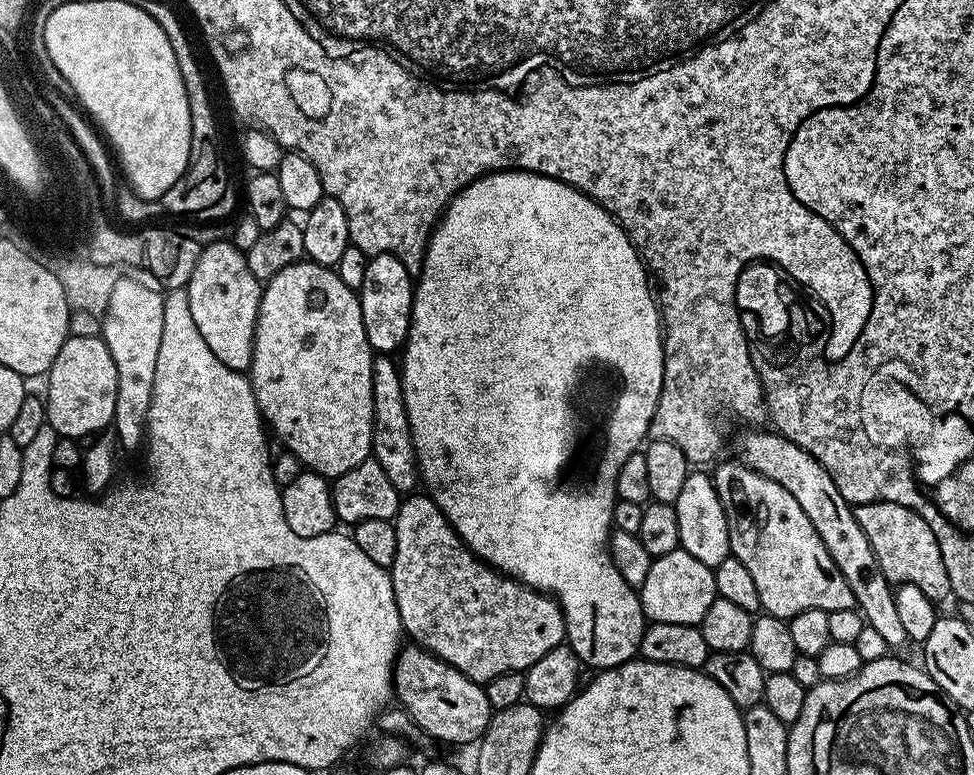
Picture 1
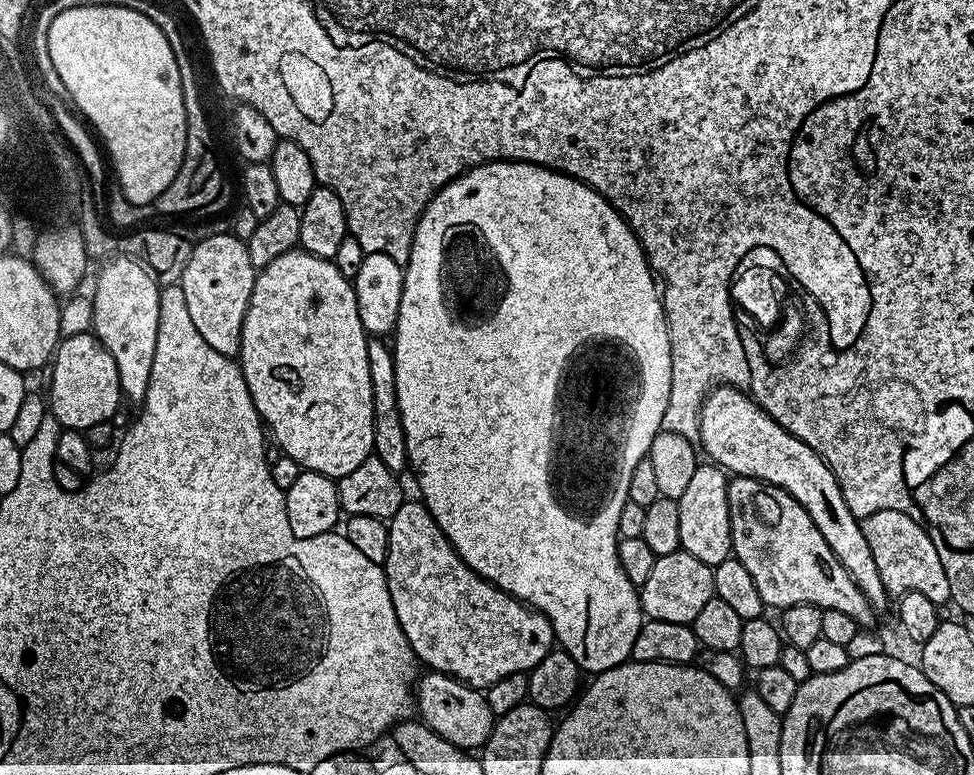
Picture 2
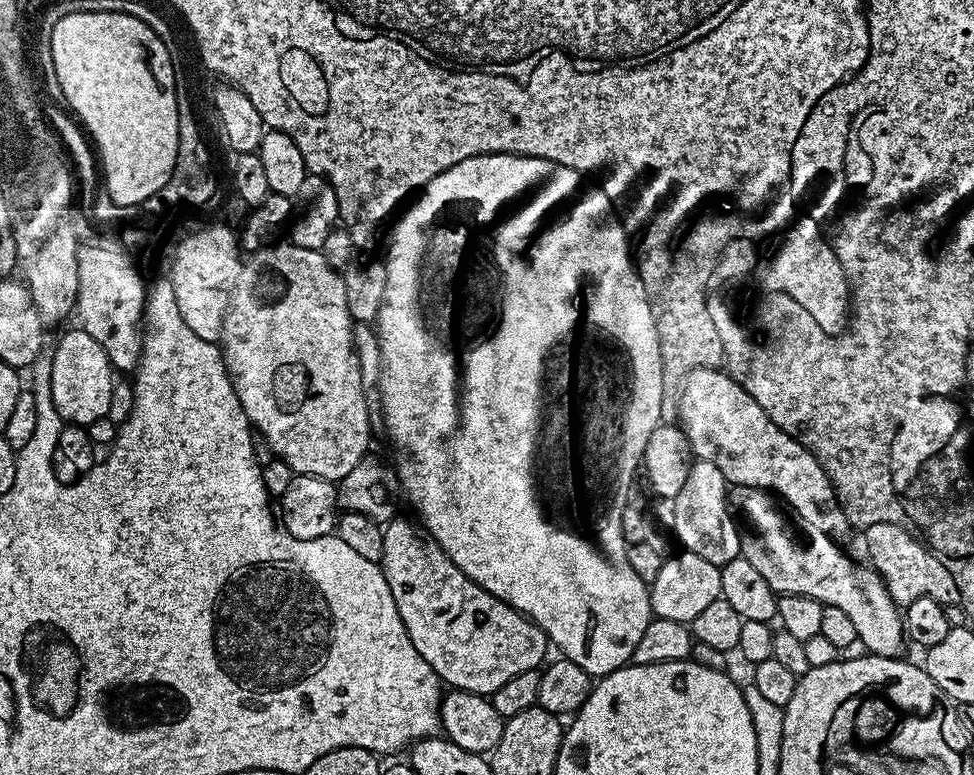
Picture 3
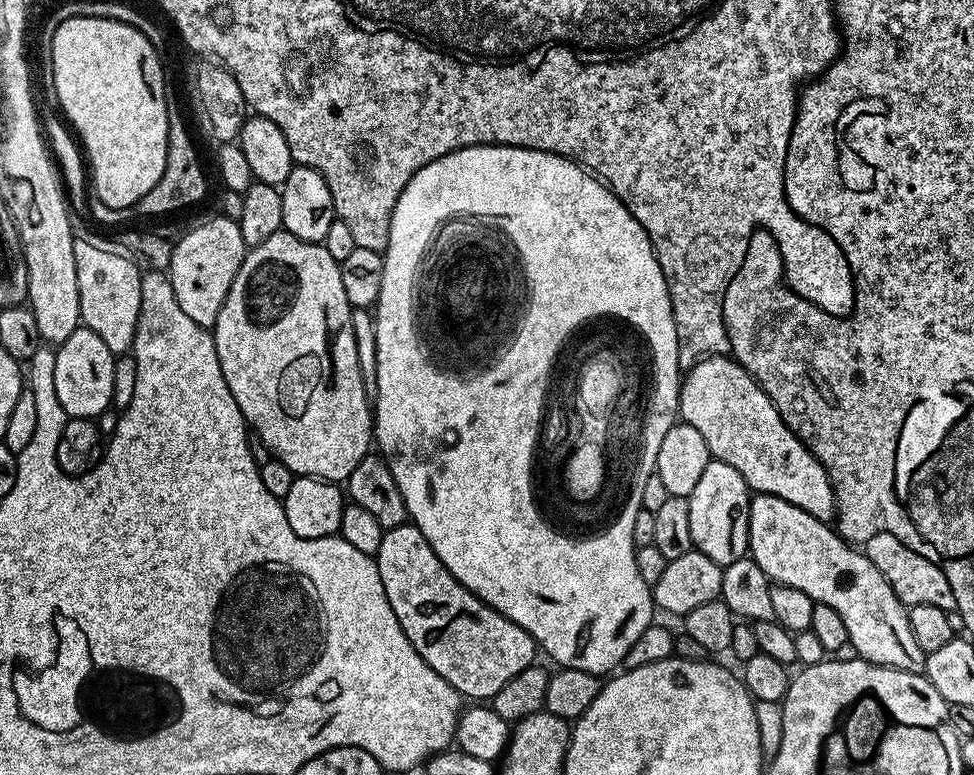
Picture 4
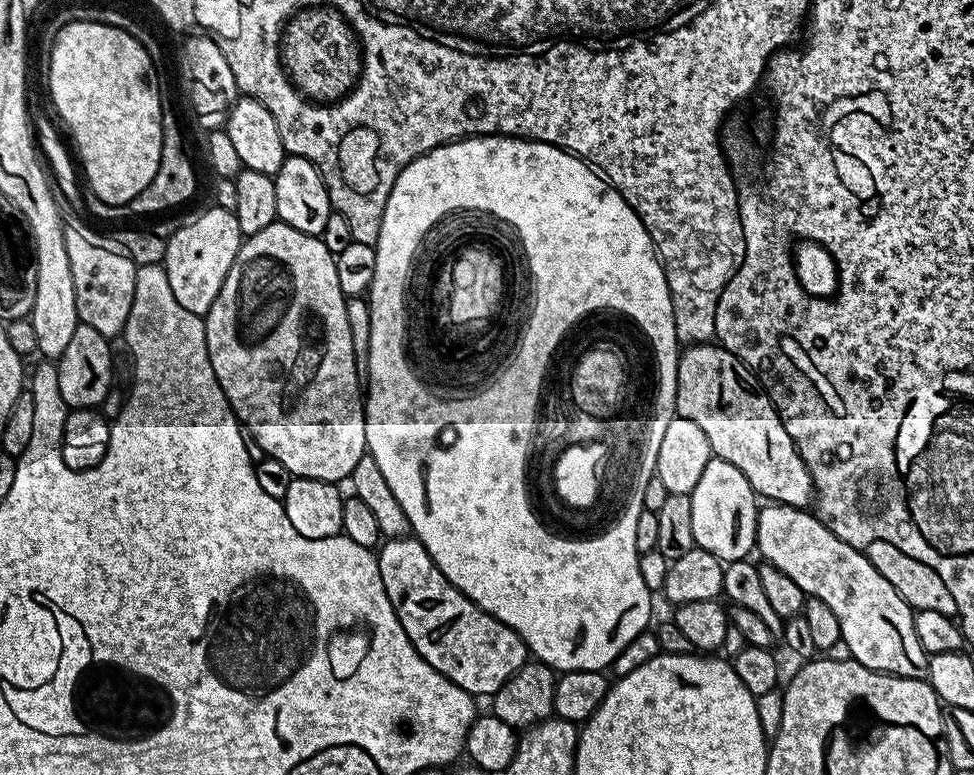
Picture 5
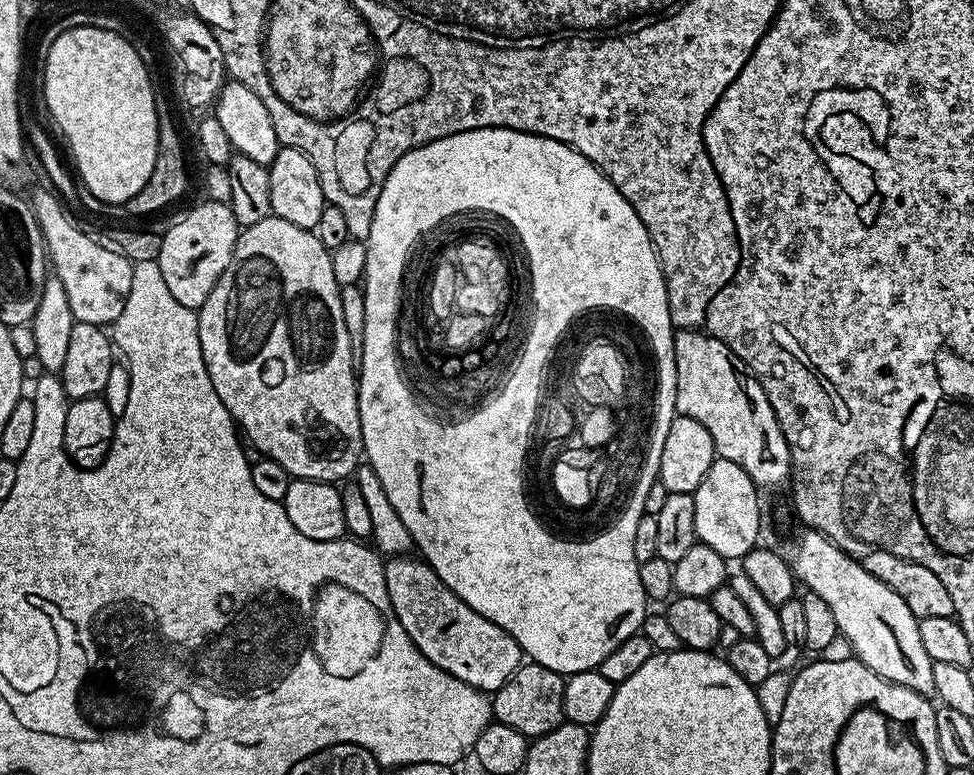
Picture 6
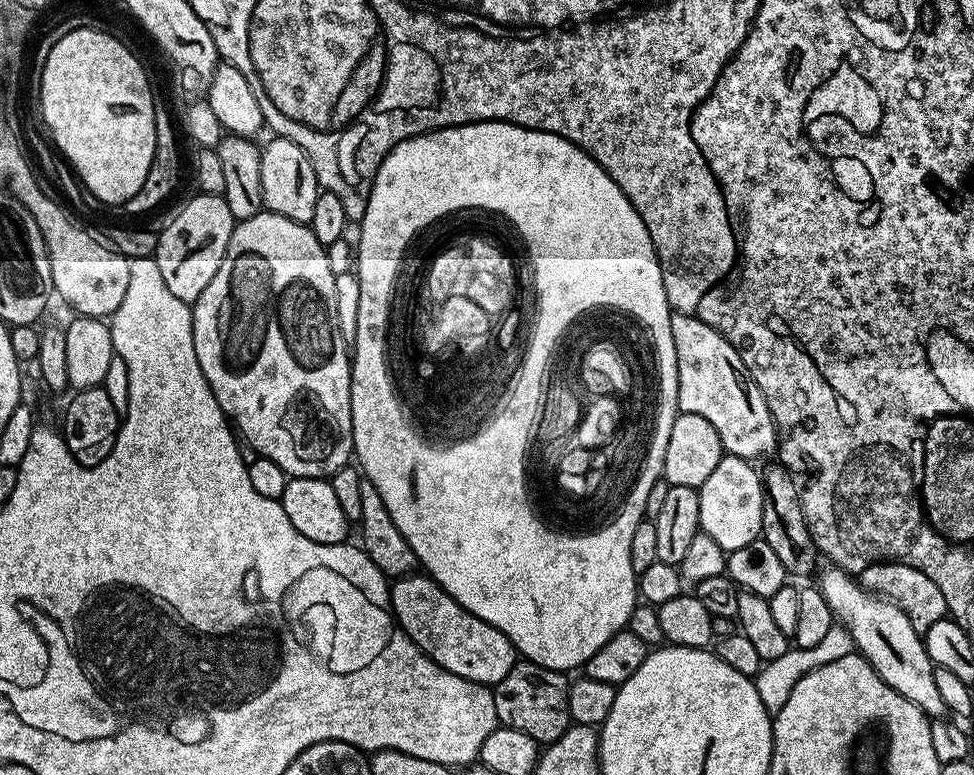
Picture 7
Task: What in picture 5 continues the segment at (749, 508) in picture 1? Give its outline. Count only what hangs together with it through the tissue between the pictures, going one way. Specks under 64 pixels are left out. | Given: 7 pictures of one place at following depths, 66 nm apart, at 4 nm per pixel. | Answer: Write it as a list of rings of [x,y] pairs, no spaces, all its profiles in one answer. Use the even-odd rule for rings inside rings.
[[[775,502],[764,507],[759,509],[756,518],[758,552],[764,555],[767,563],[798,582],[805,597],[826,602],[826,606],[834,610],[834,615],[838,617],[840,638],[846,642],[846,646],[850,646],[852,659],[875,672],[888,672],[892,676],[915,680],[925,679],[930,657],[918,642],[918,634],[914,630],[914,609],[900,597],[894,586],[890,586],[890,582],[886,582],[886,578],[882,578],[882,574],[878,574],[878,570],[874,570],[874,566],[870,566],[863,551],[842,542],[842,538],[835,536],[811,511]]]

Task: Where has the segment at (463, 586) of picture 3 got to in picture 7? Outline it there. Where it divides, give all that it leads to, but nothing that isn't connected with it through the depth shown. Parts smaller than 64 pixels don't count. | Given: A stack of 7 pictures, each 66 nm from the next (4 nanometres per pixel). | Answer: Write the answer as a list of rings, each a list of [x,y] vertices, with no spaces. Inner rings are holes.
[[[413,574],[397,579],[391,585],[390,599],[397,624],[438,666],[489,686],[497,686],[511,674],[518,661],[518,653],[506,634],[466,611],[431,576]]]

